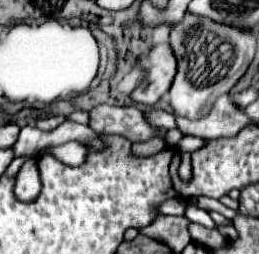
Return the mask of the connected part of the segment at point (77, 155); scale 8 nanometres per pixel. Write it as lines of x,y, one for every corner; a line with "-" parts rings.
67,142
63,146
43,148
41,152
51,152
55,158
59,158
61,162
65,162
69,166
81,166
89,156
89,148
81,142

